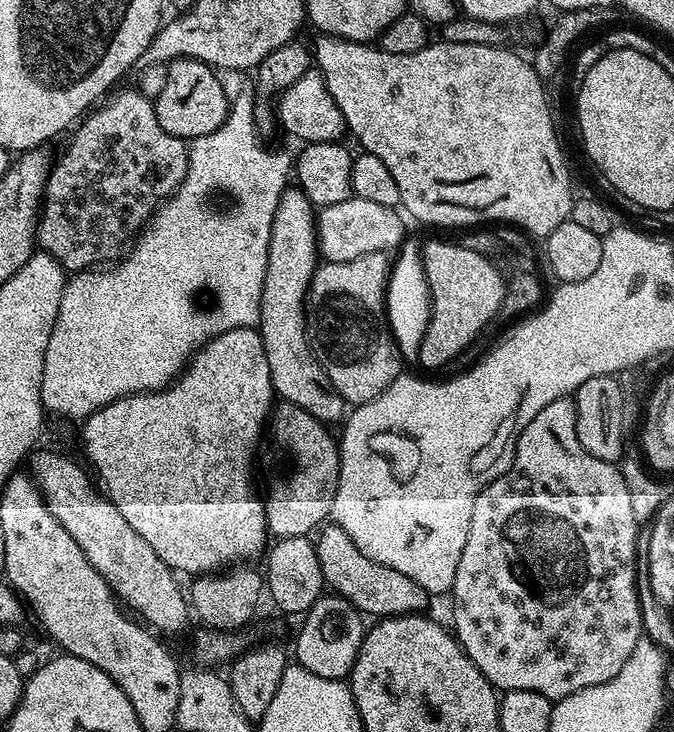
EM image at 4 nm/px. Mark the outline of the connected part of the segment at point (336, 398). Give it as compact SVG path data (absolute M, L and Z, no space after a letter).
M298 186L284 189L274 218L258 331L270 362L272 391L285 404L293 404L324 424L336 426L345 419L346 401L330 382L324 365L312 351L306 315L306 293L318 267L317 209Z

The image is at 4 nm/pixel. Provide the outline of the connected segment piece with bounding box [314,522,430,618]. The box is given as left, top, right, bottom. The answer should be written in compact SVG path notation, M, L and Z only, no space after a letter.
M334 522L325 523L315 533L314 543L325 585L343 600L349 600L365 617L411 616L427 609L424 608L430 600L427 590L399 570L390 570L390 566L382 566L382 562L374 562L374 558L366 558L366 554L350 542L350 534Z

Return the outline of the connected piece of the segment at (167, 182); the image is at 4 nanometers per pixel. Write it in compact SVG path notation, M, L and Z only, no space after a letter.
M135 87L123 88L113 91L75 125L60 161L51 165L45 182L42 211L36 221L36 244L39 251L53 256L68 274L119 261L156 209L175 194L186 178L188 144L162 130L156 105L149 97Z

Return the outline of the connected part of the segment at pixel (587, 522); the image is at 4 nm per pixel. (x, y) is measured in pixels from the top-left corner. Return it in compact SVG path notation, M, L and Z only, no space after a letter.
M571 399L555 400L550 406L534 414L530 426L522 430L516 443L512 465L504 475L487 484L474 498L474 514L470 514L470 534L466 534L466 546L462 546L462 558L458 558L458 570L454 574L451 595L456 596L457 604L452 608L454 635L464 647L464 653L482 670L482 674L493 688L504 692L514 690L534 690L550 701L558 701L563 696L586 690L586 686L598 686L608 682L626 666L626 658L634 654L634 646L642 639L644 627L636 589L636 531L638 525L630 502L630 490L626 490L624 475L616 464L602 462L594 458L578 442L576 429L576 406Z

